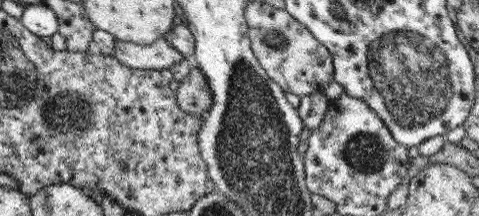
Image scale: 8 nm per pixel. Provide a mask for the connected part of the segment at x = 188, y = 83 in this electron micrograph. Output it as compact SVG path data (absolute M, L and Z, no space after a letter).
M191 61L190 64L189 74L180 82L177 90L174 91L176 103L177 107L179 107L183 113L187 113L187 115L202 115L211 108L212 95L205 82L204 76L198 71L199 67L193 65Z

